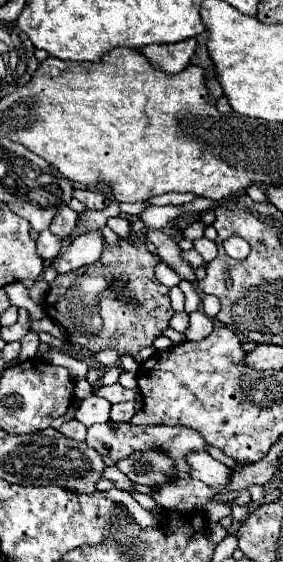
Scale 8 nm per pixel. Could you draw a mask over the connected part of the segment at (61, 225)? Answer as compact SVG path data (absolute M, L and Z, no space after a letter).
M64 207L50 223L50 231L56 233L56 236L61 239L70 236L70 233L74 231L74 225L76 225L76 219L78 219L78 213L72 211L70 207Z

